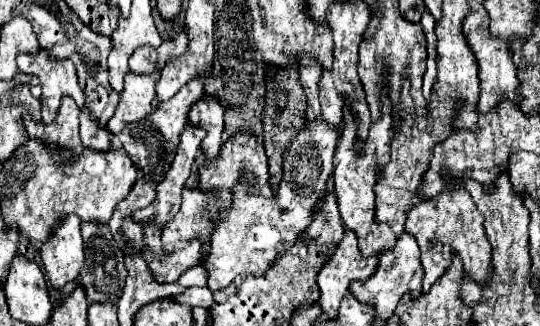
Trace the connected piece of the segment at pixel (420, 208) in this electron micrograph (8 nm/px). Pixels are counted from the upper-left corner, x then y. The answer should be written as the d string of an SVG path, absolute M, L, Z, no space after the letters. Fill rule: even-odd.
M446 189L440 193L440 197L432 197L428 201L422 201L414 205L406 217L404 231L410 233L422 251L422 265L426 271L422 291L428 293L428 289L442 277L442 273L448 269L452 261L452 251L456 251L462 257L464 271L470 273L476 281L486 283L492 277L492 247L484 233L484 217L476 209L470 193L466 189Z

